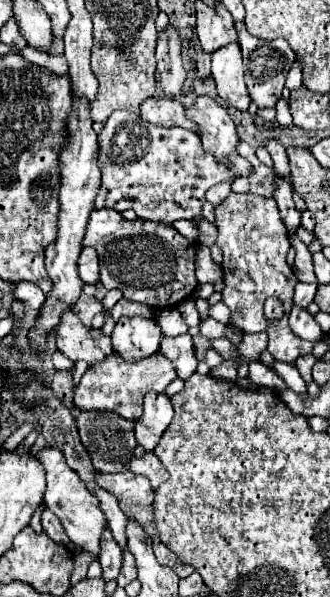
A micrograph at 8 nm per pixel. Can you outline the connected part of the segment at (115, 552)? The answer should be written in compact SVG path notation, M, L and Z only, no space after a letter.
M110 529L102 535L102 553L100 553L98 561L102 563L102 579L104 581L112 581L118 577L120 567L122 567L122 549L114 541Z

